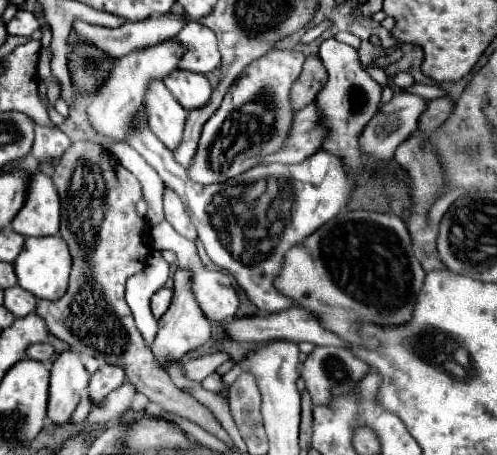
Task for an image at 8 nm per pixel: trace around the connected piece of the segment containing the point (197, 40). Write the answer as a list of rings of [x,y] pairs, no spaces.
[[[189,21],[175,39],[185,51],[177,65],[179,71],[209,73],[219,67],[221,55],[219,55],[217,39],[209,27],[197,21]]]

